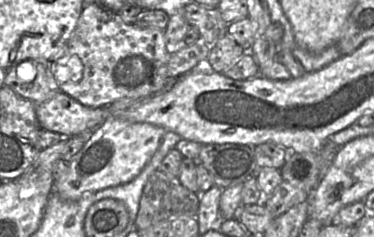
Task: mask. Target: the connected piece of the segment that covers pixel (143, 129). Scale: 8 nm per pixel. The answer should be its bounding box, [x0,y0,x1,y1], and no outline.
[54,116,165,201]

